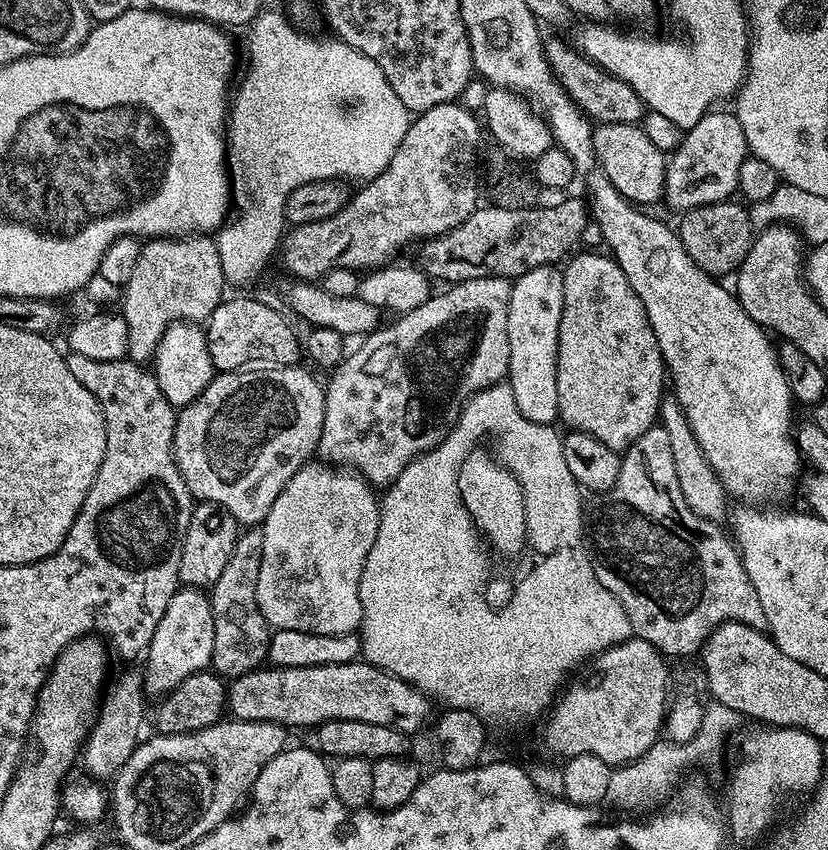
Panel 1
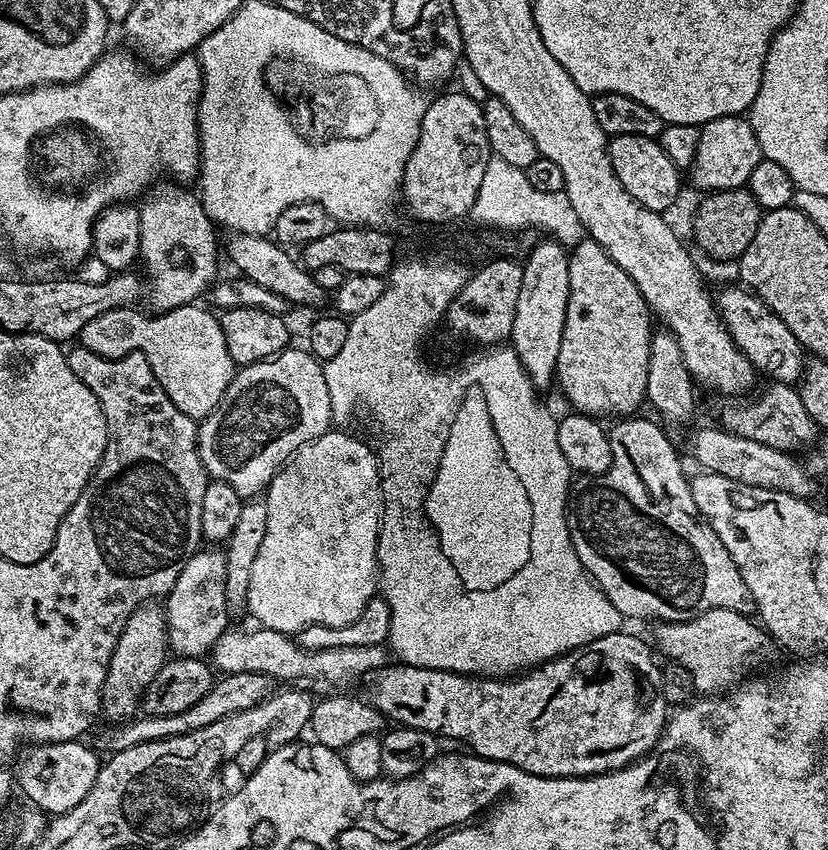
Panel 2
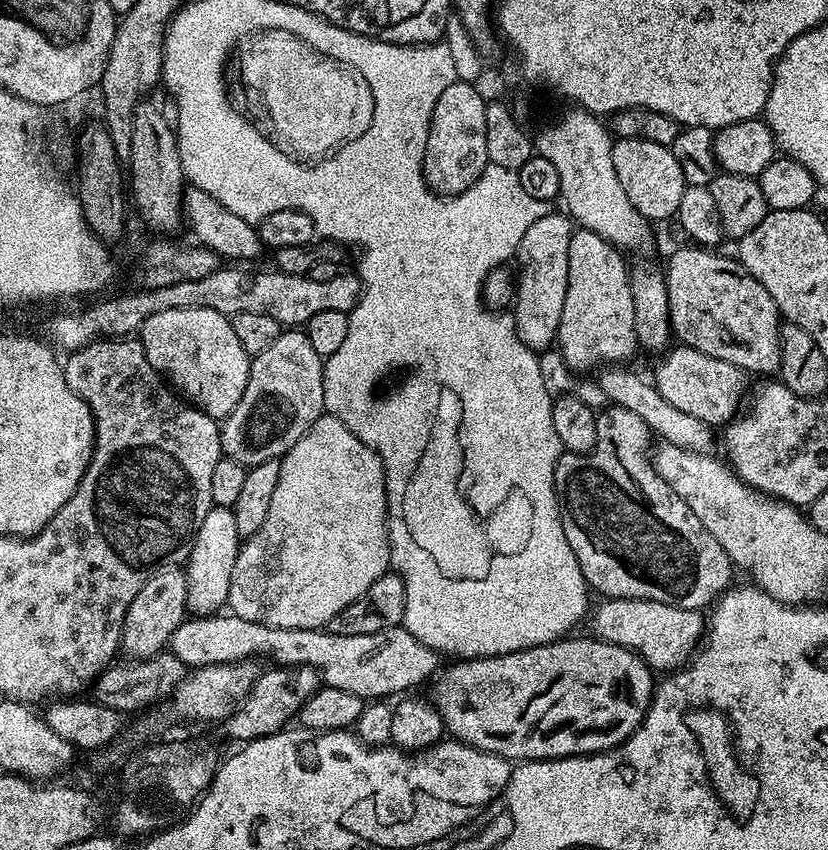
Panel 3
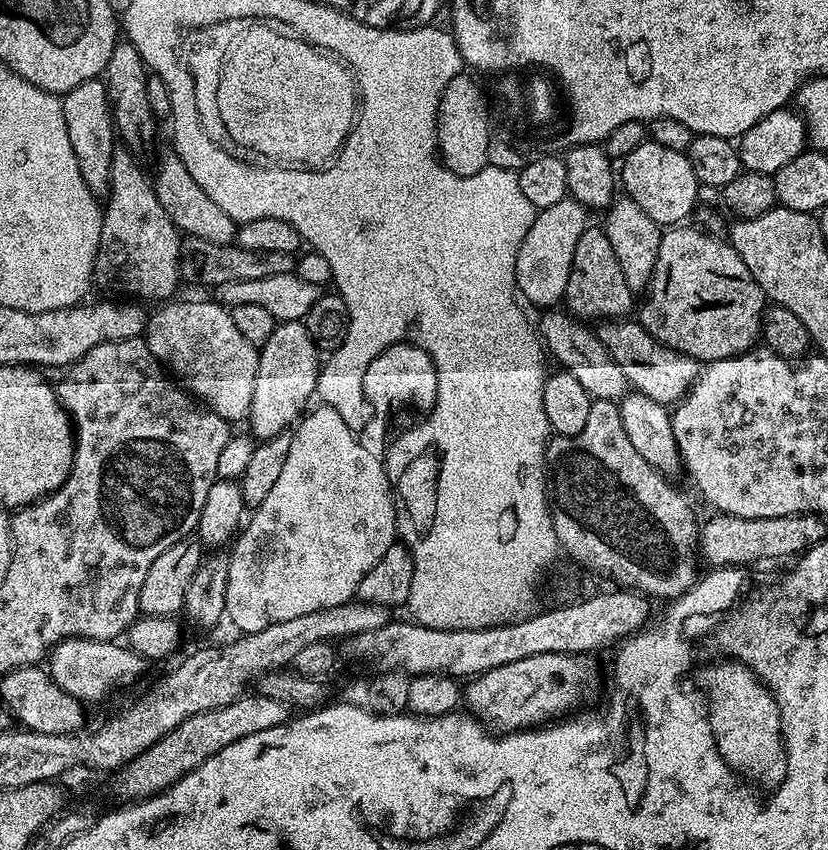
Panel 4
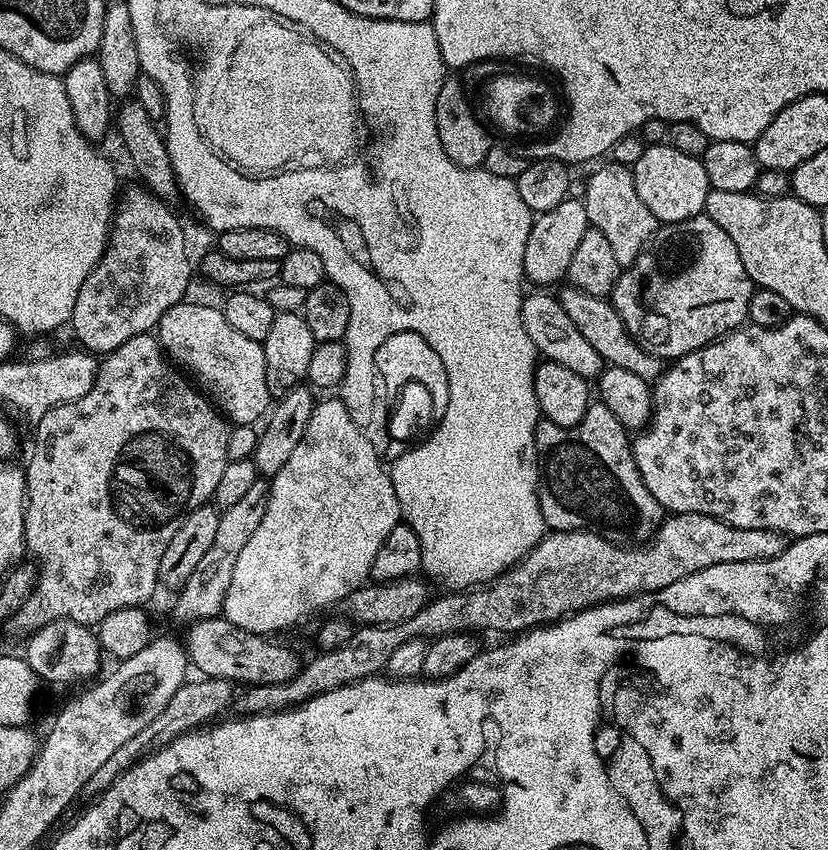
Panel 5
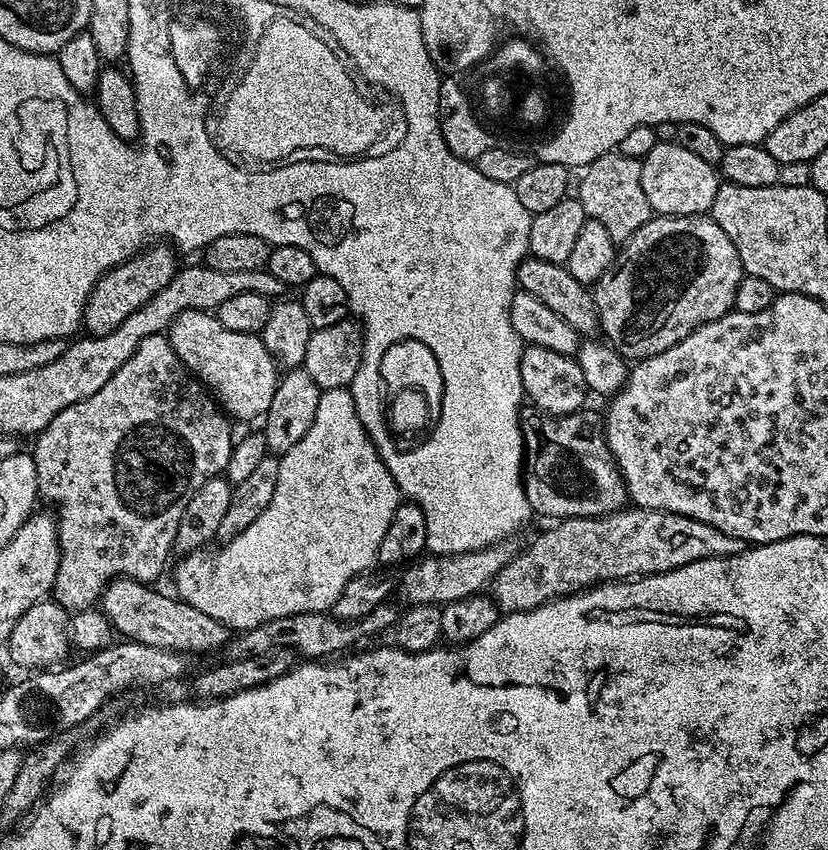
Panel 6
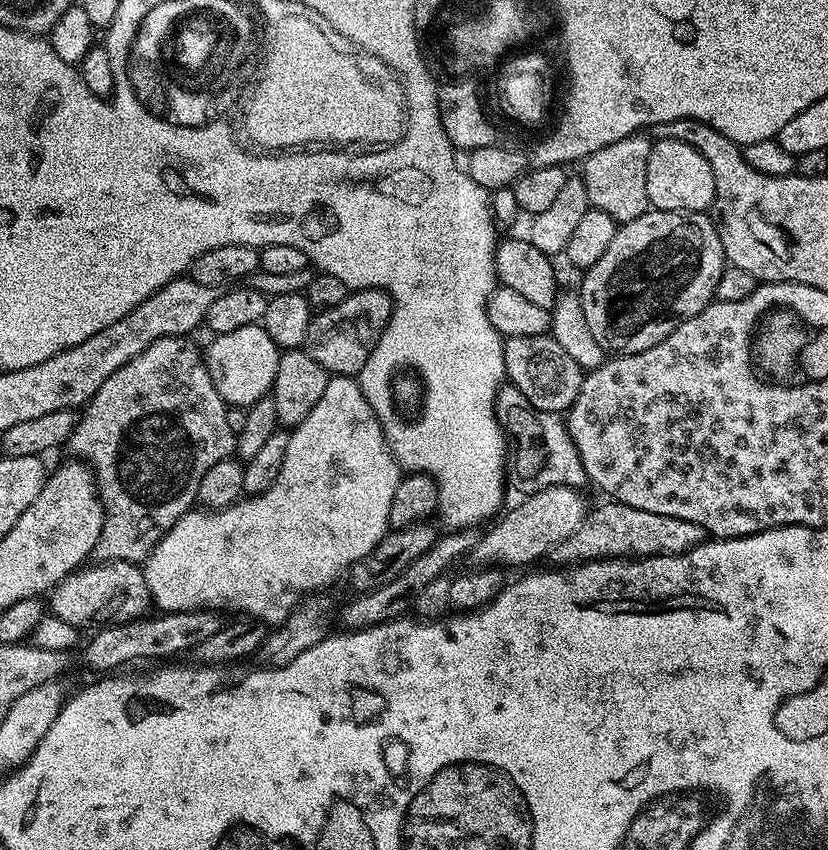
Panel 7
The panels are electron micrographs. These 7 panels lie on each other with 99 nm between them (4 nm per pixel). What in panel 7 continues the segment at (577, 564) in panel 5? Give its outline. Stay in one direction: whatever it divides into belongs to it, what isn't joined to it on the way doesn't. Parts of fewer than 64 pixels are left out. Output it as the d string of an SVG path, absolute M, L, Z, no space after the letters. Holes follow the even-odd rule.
M604 502L585 515L584 521L554 549L555 563L560 566L583 564L589 560L615 560L642 556L673 556L688 552L704 543L706 533L698 522L674 518L670 514L650 514L650 510L634 510L615 502Z

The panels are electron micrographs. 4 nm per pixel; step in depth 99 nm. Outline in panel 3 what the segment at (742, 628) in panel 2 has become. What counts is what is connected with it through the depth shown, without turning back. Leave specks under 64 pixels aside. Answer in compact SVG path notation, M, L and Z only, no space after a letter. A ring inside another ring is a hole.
M604 598L599 602L601 604L597 608L595 605L590 616L591 635L597 640L629 648L631 652L641 656L644 663L653 670L661 668L661 673L664 674L679 670L691 661L701 647L702 637L706 632L706 616L703 611L638 598Z

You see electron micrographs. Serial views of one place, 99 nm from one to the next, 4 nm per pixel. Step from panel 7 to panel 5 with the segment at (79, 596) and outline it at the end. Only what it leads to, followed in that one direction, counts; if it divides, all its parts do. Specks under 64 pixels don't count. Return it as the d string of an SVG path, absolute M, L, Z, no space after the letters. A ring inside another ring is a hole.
M223 615L215 616L214 618L206 618L205 620L197 620L195 622L189 623L187 625L188 633L185 636L182 636L182 643L184 645L184 649L188 651L188 659L190 661L191 667L193 669L196 668L201 677L204 678L211 678L214 680L230 680L235 682L237 685L240 686L255 686L258 684L285 684L287 680L293 680L296 677L296 673L298 671L298 664L295 664L292 661L292 652L290 649L287 648L284 644L275 644L275 639L269 638L267 635L258 633L258 632L247 632L246 630L242 630L241 628L236 628L234 626L234 622L230 622L229 620L224 619Z

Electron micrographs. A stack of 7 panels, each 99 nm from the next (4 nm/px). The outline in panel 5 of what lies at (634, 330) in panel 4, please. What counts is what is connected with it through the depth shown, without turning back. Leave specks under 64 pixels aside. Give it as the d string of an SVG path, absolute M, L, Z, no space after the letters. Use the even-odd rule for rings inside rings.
M571 286L561 287L560 290L558 299L562 310L566 310L570 322L574 322L574 327L585 336L586 342L590 342L590 346L594 346L594 350L598 350L601 361L605 365L622 366L626 370L632 371L633 374L638 374L638 378L649 382L659 380L661 372L666 367L665 361L642 350L642 346L638 346L632 341L622 318L618 318L618 314L605 297L586 294Z

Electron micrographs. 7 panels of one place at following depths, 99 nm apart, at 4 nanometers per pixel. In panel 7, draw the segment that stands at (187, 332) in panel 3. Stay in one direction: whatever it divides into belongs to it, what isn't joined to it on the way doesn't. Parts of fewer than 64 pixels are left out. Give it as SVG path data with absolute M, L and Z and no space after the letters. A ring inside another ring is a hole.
M242 326L242 330L230 330L230 334L213 335L211 339L208 348L203 349L204 364L210 370L214 390L218 390L225 404L246 410L271 393L281 349L263 326Z

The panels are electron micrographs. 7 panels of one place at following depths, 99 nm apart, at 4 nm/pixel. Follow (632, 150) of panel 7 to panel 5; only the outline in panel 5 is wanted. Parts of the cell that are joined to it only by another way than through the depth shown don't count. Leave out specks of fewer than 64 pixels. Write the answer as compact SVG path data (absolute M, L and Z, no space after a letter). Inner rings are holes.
M603 164L599 165L601 168L584 184L582 199L586 206L586 218L591 227L602 230L616 261L621 266L627 266L633 264L644 253L644 249L656 235L658 221L654 214L650 214L650 209L644 205L642 198L638 198L631 167Z

